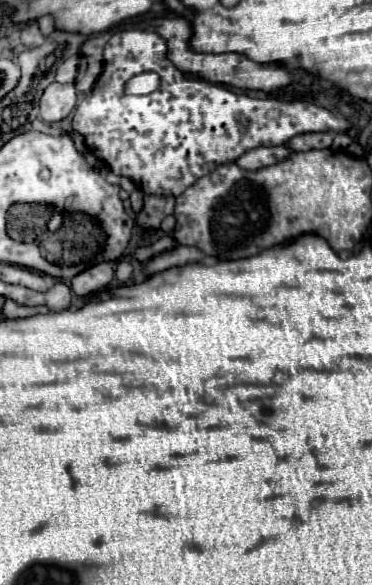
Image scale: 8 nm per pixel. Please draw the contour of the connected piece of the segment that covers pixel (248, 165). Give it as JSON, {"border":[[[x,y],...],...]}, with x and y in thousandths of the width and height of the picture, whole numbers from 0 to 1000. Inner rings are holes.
{"border":[[[691,251],[664,258],[659,265],[648,265],[648,272],[637,272],[642,285],[659,285],[669,292],[691,292],[702,285],[723,285],[745,275],[761,275],[777,268],[777,255],[772,251]]]}

